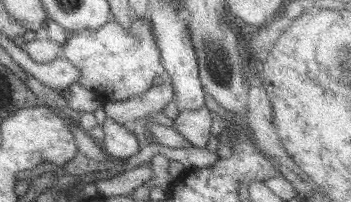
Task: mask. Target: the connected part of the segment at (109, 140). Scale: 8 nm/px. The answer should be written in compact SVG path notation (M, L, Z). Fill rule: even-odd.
M106 117L103 123L104 145L103 150L110 156L126 161L139 153L140 144L128 125L121 125L113 118Z

